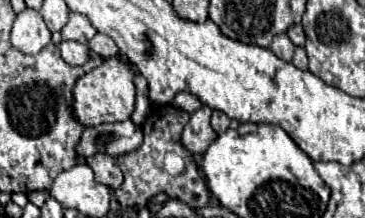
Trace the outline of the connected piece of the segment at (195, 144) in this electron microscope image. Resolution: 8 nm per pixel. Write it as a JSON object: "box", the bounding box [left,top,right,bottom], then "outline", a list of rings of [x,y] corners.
{"box":[181,105,217,155],"outline":[[[203,105],[191,115],[189,123],[181,133],[183,147],[189,149],[193,155],[203,155],[205,147],[209,147],[209,143],[217,137],[217,133],[209,125],[209,119],[211,119],[211,109]]]}

